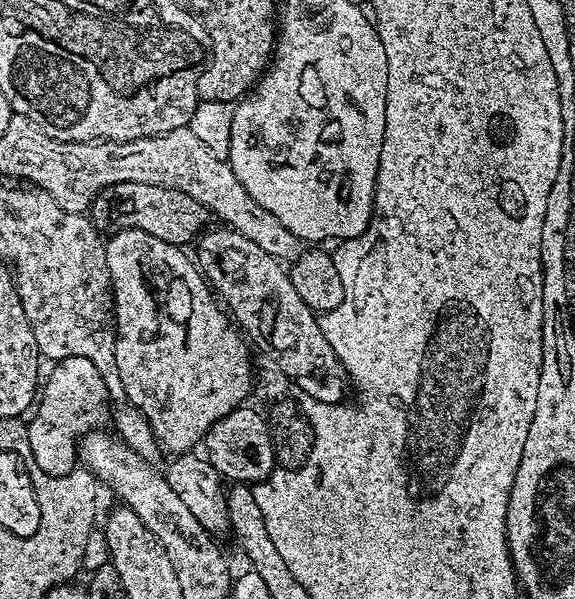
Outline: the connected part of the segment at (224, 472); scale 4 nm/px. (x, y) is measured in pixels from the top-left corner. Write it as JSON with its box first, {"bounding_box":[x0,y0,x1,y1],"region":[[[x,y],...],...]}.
{"bounding_box":[202,405,276,484],"region":[[[251,405],[239,406],[218,420],[208,430],[202,450],[206,459],[221,478],[232,484],[255,484],[265,482],[276,466],[272,441],[268,431],[268,420],[263,413],[251,410]]]}

